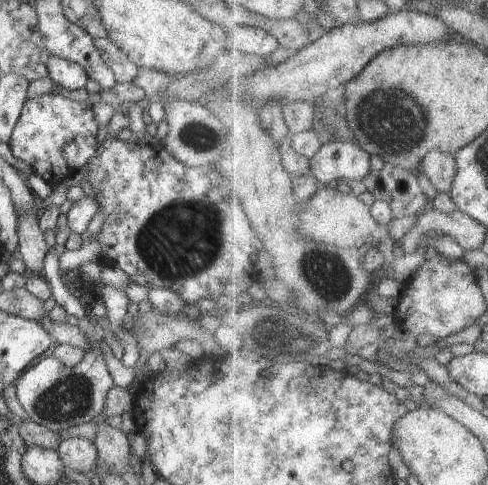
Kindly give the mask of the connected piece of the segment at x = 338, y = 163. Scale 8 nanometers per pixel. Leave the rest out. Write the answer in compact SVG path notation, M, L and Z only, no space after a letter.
M338 139L338 141L330 141L324 144L322 151L313 157L313 175L319 179L321 186L325 186L334 181L364 181L372 171L372 155L370 151L366 151L365 147L358 141L344 141L344 139Z

